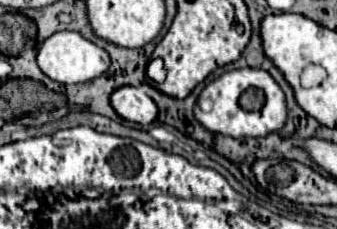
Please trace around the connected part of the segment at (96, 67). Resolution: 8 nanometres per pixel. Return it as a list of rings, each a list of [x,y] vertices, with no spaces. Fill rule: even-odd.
[[[56,32],[48,40],[42,42],[42,46],[38,50],[38,66],[48,78],[52,78],[56,82],[82,84],[82,82],[90,82],[90,80],[102,76],[110,66],[110,56],[104,48],[86,40],[78,32]]]

